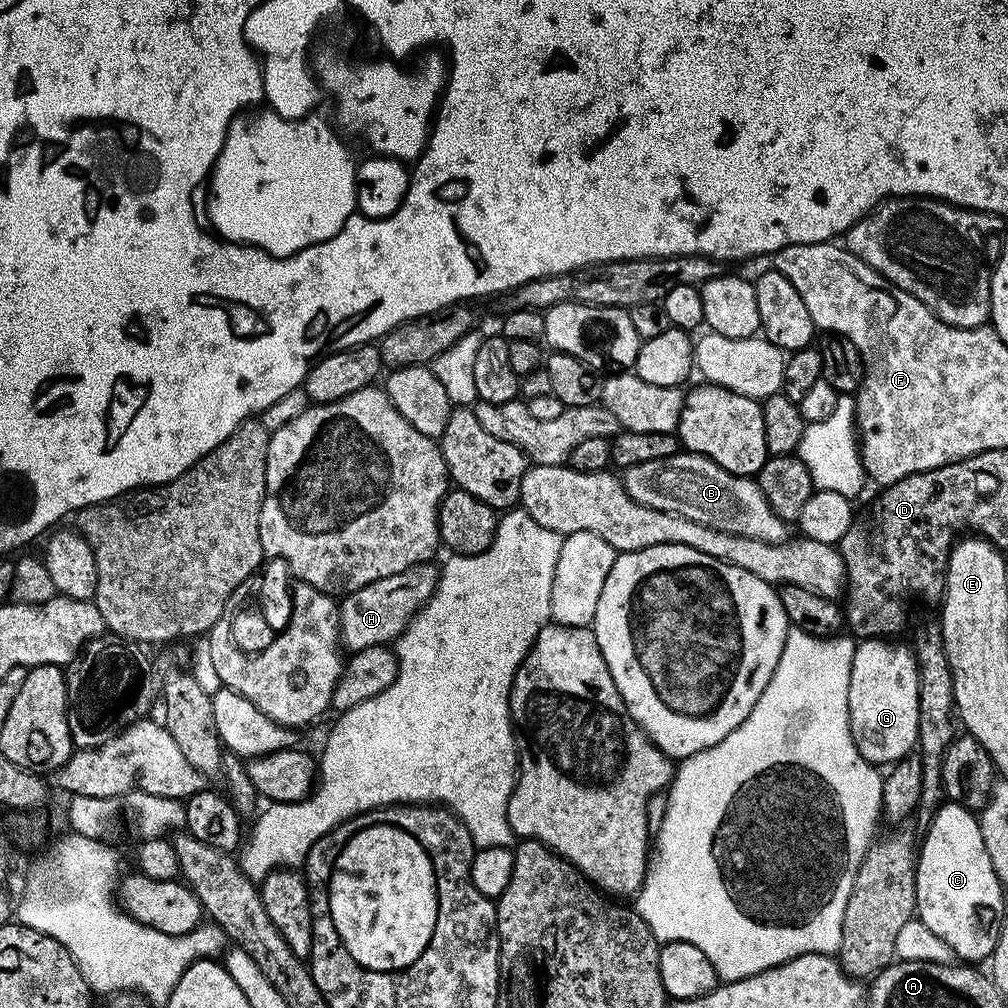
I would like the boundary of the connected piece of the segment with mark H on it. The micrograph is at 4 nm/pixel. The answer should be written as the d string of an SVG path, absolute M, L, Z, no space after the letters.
M435 563L419 564L402 574L378 578L362 590L354 590L339 601L340 642L349 653L366 650L366 646L391 645L396 642L412 619L434 594L438 579Z

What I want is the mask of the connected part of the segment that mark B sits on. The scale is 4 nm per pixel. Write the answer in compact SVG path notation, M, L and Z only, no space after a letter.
M684 450L675 456L625 468L622 483L630 498L642 506L672 512L711 528L746 538L758 538L762 542L779 544L789 539L789 525L774 514L755 479L730 474L714 461L694 452Z

